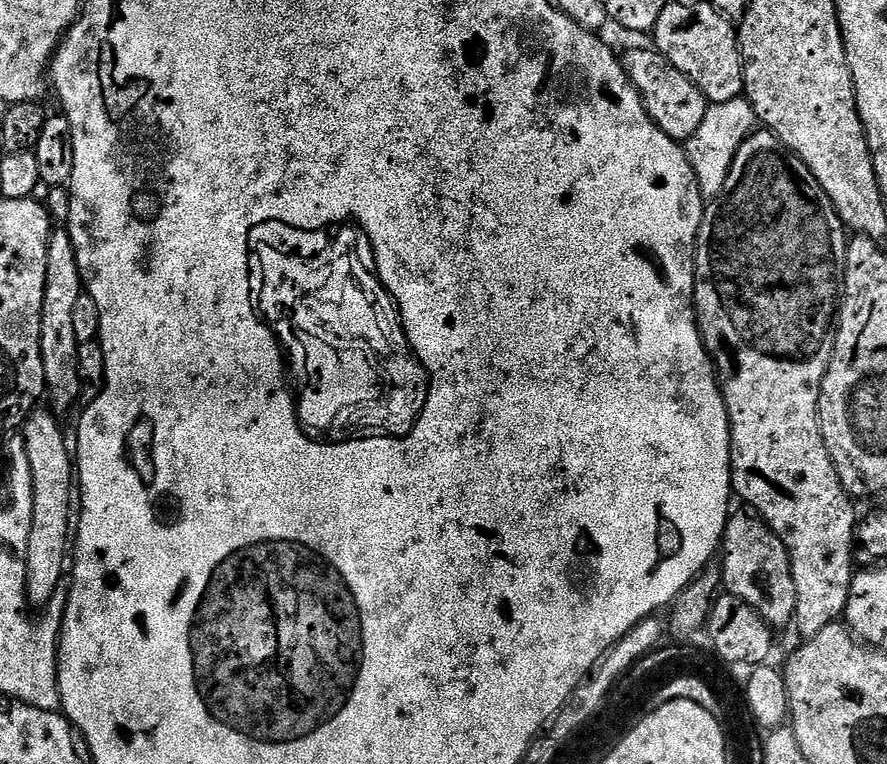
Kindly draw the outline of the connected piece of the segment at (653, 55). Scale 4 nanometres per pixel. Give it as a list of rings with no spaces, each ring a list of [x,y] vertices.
[[[636,48],[633,52],[623,53],[622,63],[624,65],[624,73],[632,79],[632,84],[636,88],[636,93],[640,95],[640,101],[644,103],[644,109],[648,112],[648,117],[652,119],[652,123],[662,129],[664,133],[677,142],[687,142],[694,134],[694,130],[698,130],[698,126],[702,124],[702,118],[706,114],[706,110],[710,107],[710,102],[698,90],[698,86],[694,86],[694,82],[687,80],[674,65],[668,63],[659,52],[644,48]]]

